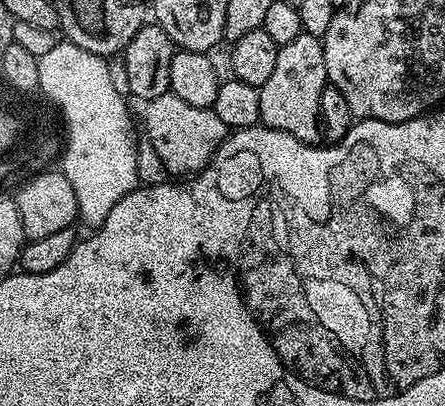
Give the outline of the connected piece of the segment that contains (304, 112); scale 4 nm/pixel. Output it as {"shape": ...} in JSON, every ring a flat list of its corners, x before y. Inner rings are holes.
{"shape":[[301,33,298,37,294,37,294,41,279,48,278,62,275,63,274,70,258,89,260,93,259,122,265,127,273,127,275,131,292,135,303,143,319,144,322,139,320,98,322,89,329,86,321,36]]}

